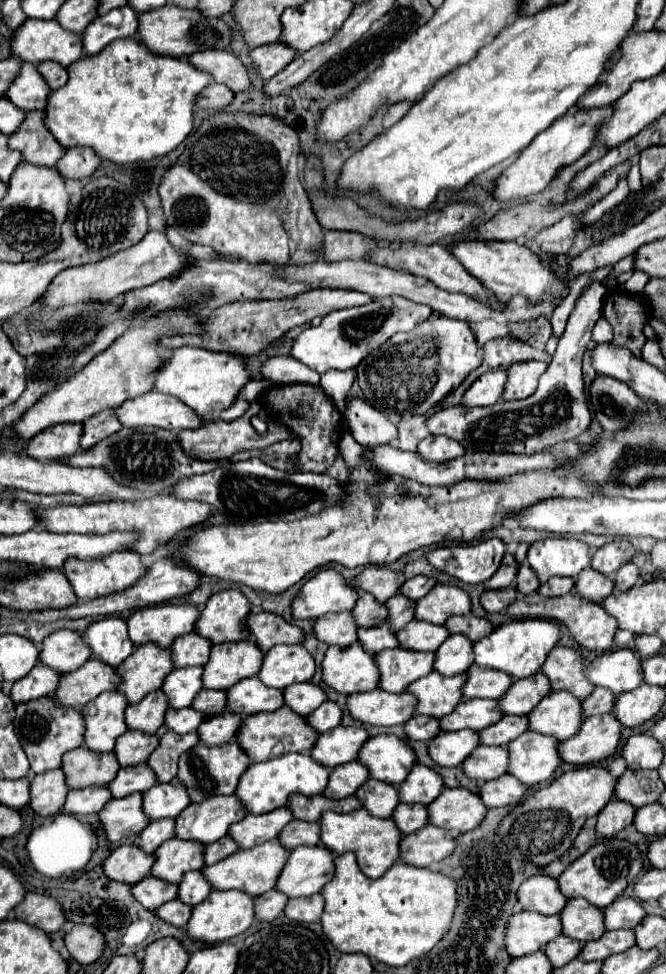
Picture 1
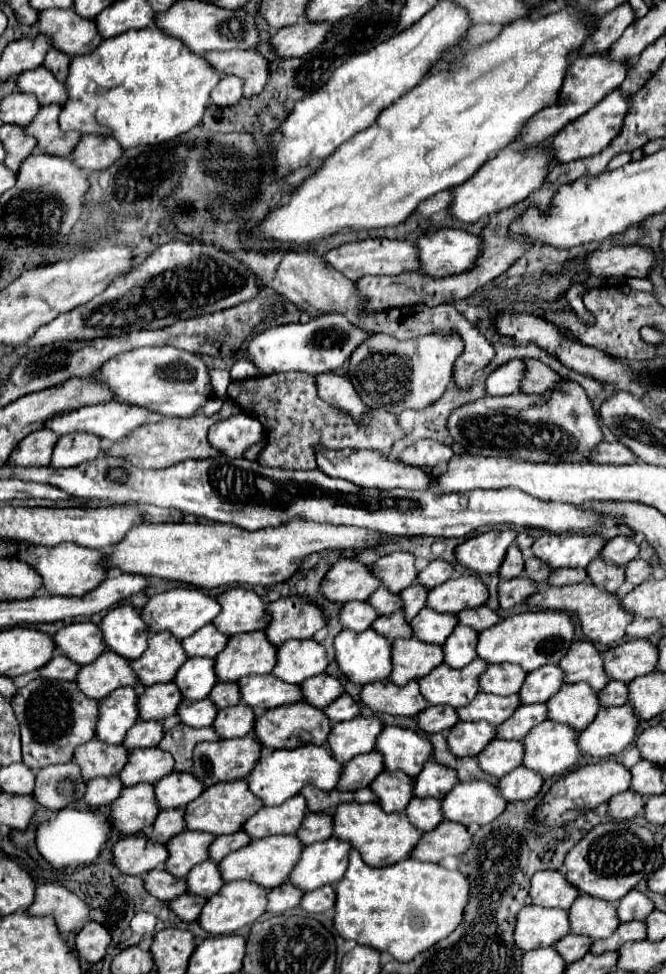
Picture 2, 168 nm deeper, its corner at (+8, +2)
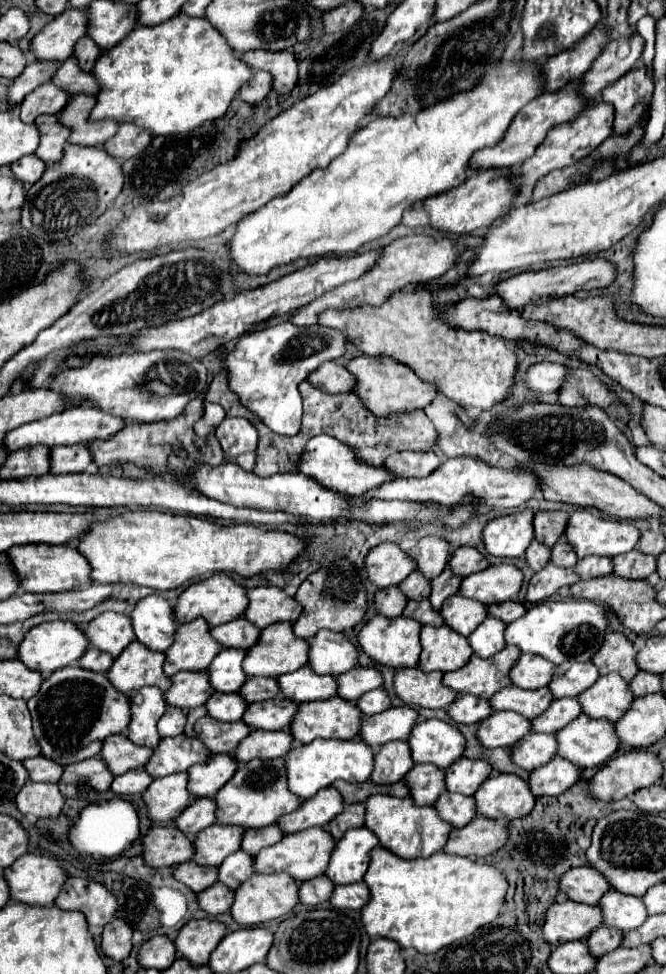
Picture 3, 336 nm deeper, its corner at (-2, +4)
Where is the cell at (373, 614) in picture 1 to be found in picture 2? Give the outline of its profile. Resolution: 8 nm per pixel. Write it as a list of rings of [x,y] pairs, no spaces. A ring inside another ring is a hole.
[[[383,585],[367,599],[367,603],[373,605],[373,609],[375,609],[379,615],[387,615],[387,613],[393,613],[393,611],[399,611],[399,609],[401,609],[401,599],[399,599],[399,595],[389,593]]]

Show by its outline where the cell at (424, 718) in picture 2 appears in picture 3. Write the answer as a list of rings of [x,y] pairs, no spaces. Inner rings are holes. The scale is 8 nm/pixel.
[[[459,695],[447,711],[455,723],[479,723],[493,713],[489,699],[479,699],[475,695]]]

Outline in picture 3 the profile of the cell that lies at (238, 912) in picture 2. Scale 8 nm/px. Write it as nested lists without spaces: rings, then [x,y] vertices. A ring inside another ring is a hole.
[[[255,873],[235,891],[235,903],[231,907],[231,915],[241,925],[259,925],[265,921],[273,921],[289,913],[299,903],[297,889],[299,889],[297,879],[287,873],[269,873],[269,875]]]

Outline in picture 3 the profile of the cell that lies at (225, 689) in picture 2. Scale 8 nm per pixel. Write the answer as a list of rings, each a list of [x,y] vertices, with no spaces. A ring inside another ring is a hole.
[[[249,677],[239,693],[247,703],[265,701],[279,695],[279,683],[273,677]]]

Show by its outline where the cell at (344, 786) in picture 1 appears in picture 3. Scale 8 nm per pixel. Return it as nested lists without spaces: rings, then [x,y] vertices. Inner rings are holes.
[[[391,741],[377,751],[375,771],[371,779],[381,785],[391,785],[403,781],[413,765],[415,763],[411,759],[411,749],[407,747],[407,741]]]

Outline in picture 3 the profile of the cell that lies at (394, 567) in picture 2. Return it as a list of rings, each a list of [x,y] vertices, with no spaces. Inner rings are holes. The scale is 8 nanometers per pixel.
[[[423,537],[419,545],[409,549],[409,555],[415,557],[417,567],[423,571],[427,579],[435,579],[449,563],[451,557],[451,547],[449,541],[443,537]]]

